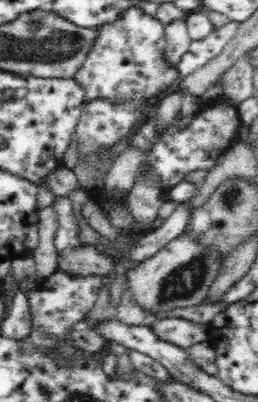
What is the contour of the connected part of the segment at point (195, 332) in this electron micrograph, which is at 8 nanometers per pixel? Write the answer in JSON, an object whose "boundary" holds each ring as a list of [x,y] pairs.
{"boundary":[[[162,318],[151,323],[150,327],[158,335],[158,339],[183,349],[201,342],[208,343],[209,340],[207,325],[200,325],[194,321]]]}

